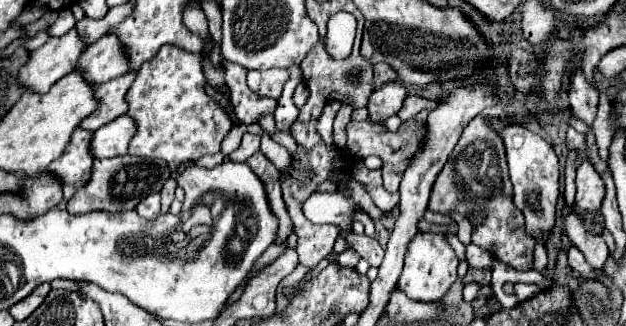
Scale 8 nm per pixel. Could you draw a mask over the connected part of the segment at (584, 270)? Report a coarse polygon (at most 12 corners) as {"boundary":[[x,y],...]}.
{"boundary":[[575,247],[567,251],[569,267],[583,277],[595,273],[585,261],[583,253]]}

